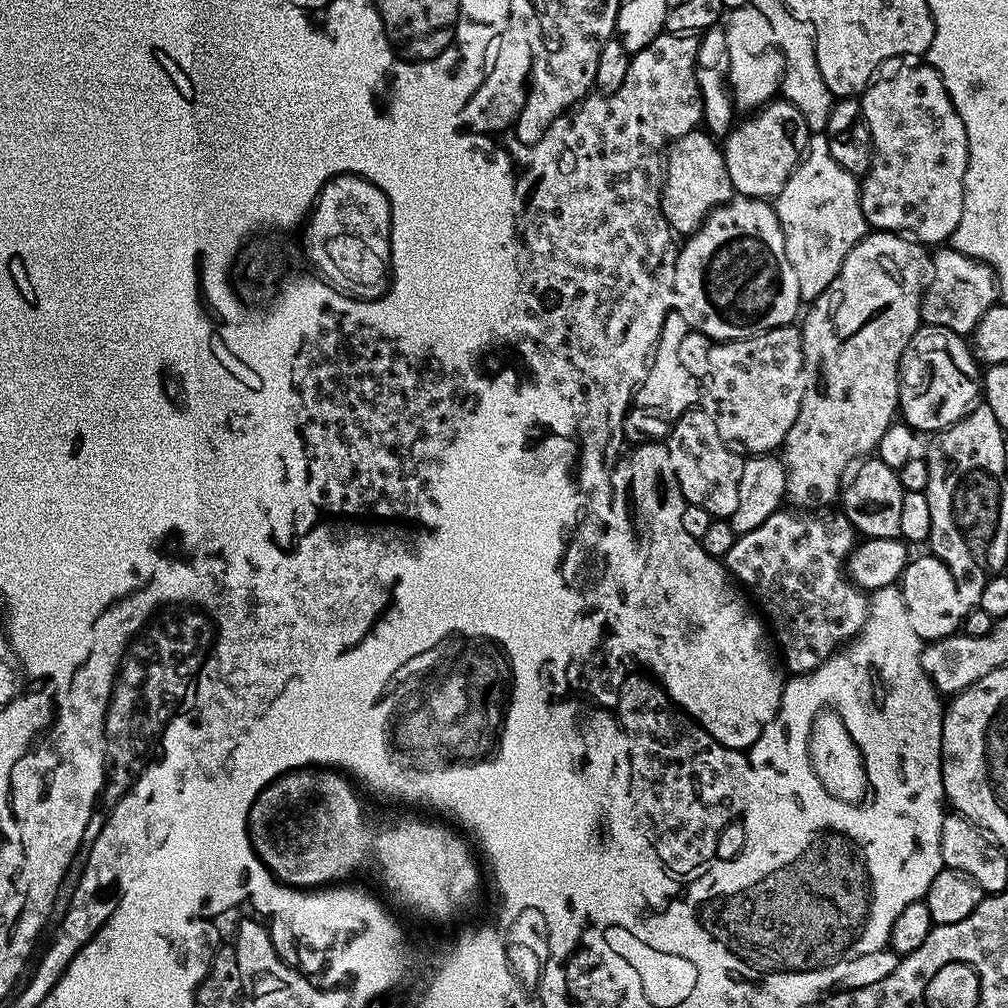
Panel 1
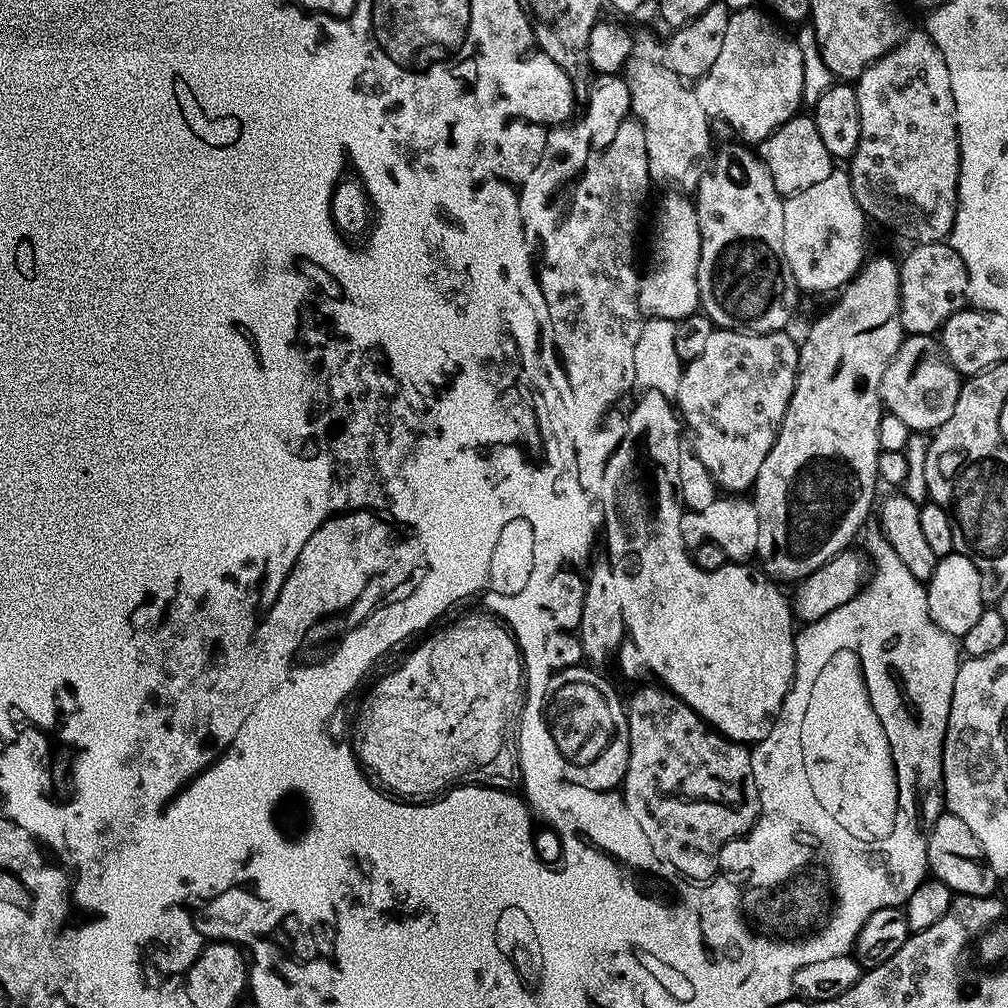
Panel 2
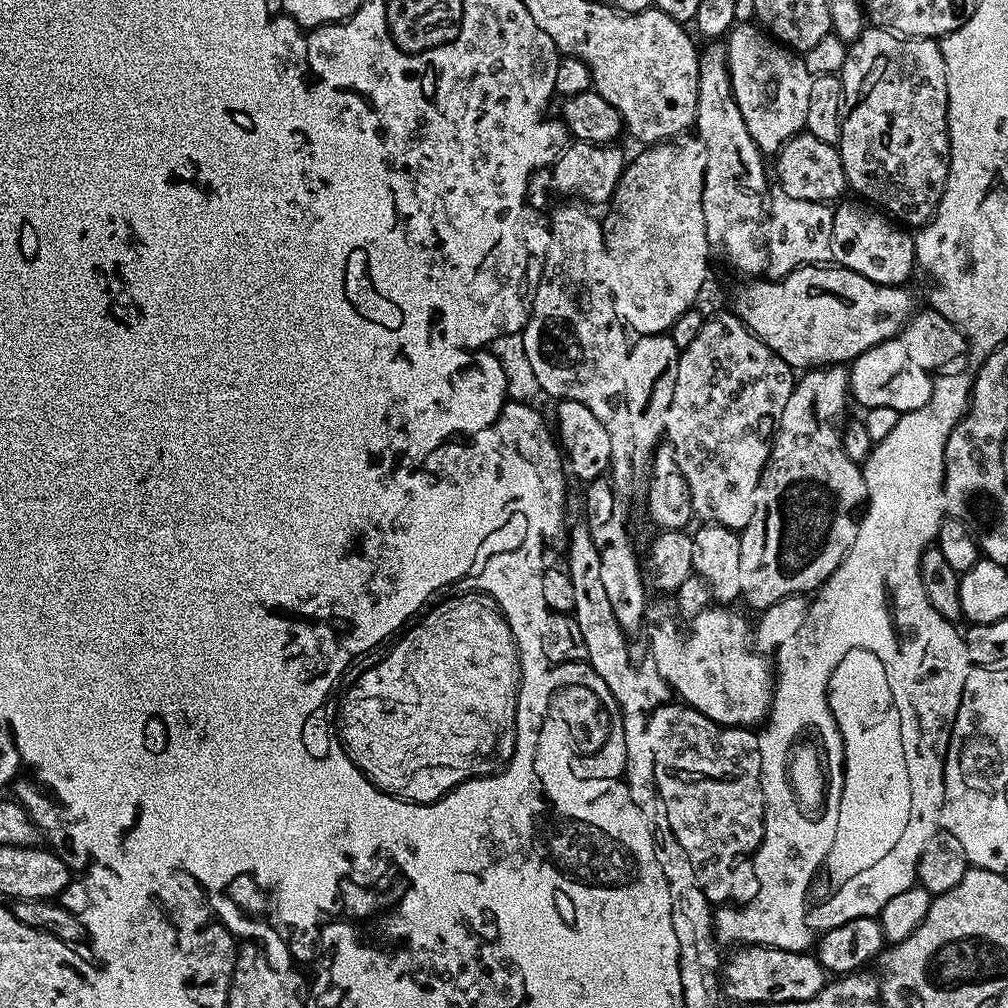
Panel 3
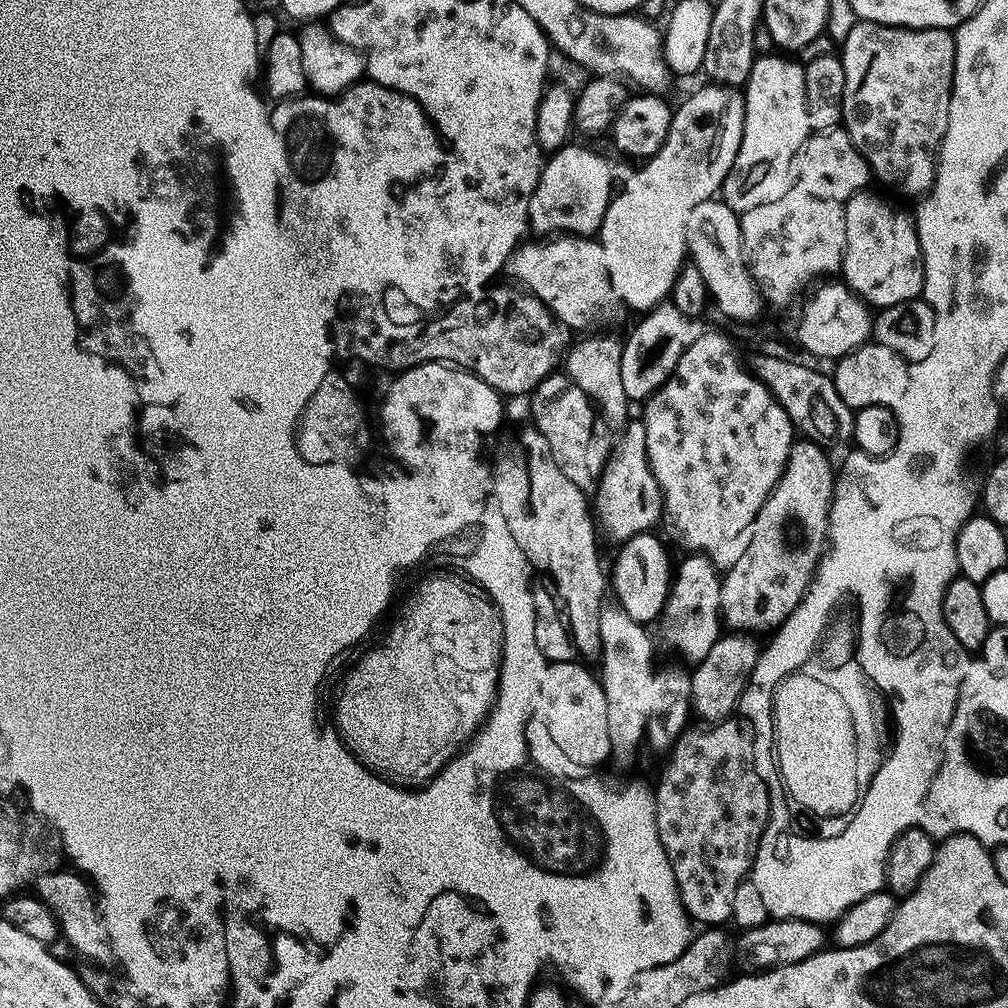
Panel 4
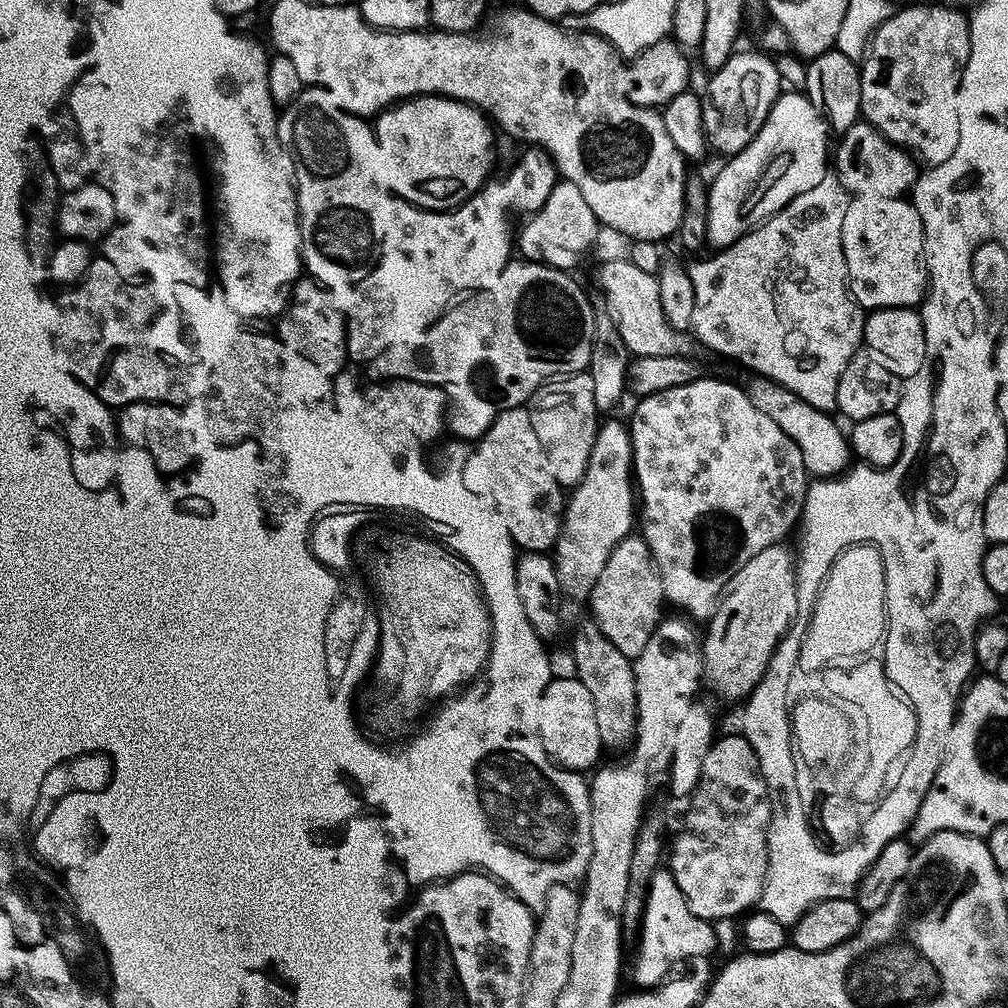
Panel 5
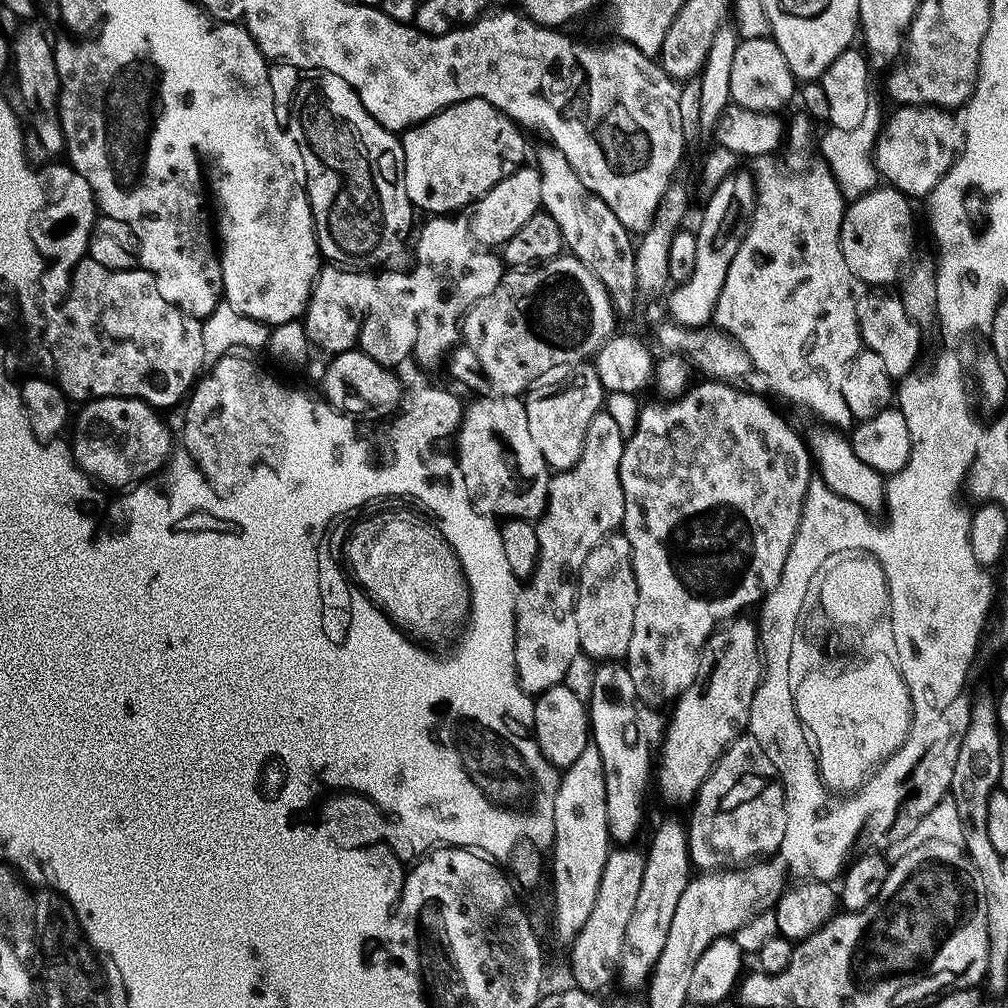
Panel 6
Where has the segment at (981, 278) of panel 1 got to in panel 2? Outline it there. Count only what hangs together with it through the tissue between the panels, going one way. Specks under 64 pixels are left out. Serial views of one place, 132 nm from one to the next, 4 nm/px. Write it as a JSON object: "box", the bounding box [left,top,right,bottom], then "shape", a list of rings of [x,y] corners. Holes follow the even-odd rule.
{"box":[900,243,968,336],"shape":[[[951,243],[918,244],[900,264],[900,321],[905,333],[932,336],[950,318],[965,307],[968,296],[968,275],[962,258]]]}

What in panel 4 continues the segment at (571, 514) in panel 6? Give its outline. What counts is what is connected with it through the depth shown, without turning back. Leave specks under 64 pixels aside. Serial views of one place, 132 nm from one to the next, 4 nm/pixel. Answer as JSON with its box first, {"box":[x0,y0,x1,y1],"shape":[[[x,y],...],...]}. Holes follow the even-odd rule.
{"box":[594,419,654,542],"shape":[[[629,419],[624,430],[616,453],[607,457],[604,471],[600,474],[600,483],[594,489],[594,516],[599,531],[603,535],[605,532],[612,540],[620,540],[619,542],[627,542],[647,529],[644,527],[652,520],[648,513],[648,491],[651,488],[653,491],[654,488],[646,454],[646,426],[643,419]]]}

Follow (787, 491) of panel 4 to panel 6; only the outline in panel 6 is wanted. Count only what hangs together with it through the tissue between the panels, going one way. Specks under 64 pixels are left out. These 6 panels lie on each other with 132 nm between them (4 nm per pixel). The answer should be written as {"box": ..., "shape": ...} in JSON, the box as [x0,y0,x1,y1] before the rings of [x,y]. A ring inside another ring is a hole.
{"box":[660,618,765,805],"shape":[[[735,618],[712,633],[700,657],[696,680],[675,701],[672,721],[668,724],[666,752],[660,764],[660,788],[668,800],[691,805],[724,749],[748,727],[752,703],[765,666],[757,621]]]}

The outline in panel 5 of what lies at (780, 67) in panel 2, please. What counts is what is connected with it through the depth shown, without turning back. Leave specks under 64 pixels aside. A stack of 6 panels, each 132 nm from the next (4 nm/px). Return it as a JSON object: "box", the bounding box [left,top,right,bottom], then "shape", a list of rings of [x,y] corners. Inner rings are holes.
{"box":[735,91,830,236],"shape":[[[781,91],[766,122],[756,131],[756,137],[742,151],[735,153],[740,159],[740,233],[743,236],[769,220],[775,212],[781,212],[798,194],[818,186],[829,175],[826,160],[830,158],[830,129],[821,109],[803,91],[800,92]]]}

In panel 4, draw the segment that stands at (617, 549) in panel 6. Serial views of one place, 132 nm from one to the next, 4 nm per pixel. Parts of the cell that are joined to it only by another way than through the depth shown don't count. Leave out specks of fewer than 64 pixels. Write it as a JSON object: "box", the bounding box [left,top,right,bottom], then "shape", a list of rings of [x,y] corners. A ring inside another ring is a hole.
{"box":[610,535,670,626],"shape":[[[648,535],[634,536],[627,541],[621,547],[624,549],[621,550],[616,565],[612,570],[610,568],[610,588],[613,593],[616,591],[615,603],[645,626],[651,625],[662,612],[670,587],[670,568],[668,570],[668,554],[664,550],[665,541]]]}

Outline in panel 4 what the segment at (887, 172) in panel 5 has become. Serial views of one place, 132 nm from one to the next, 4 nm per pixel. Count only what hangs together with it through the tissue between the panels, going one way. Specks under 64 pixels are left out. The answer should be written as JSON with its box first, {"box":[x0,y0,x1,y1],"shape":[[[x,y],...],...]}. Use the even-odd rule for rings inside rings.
{"box":[798,127,870,202],"shape":[[[843,127],[817,131],[809,135],[808,141],[800,148],[798,184],[812,196],[843,202],[849,200],[855,192],[865,191],[869,187],[868,180],[870,181],[868,164],[860,151],[852,145]]]}

